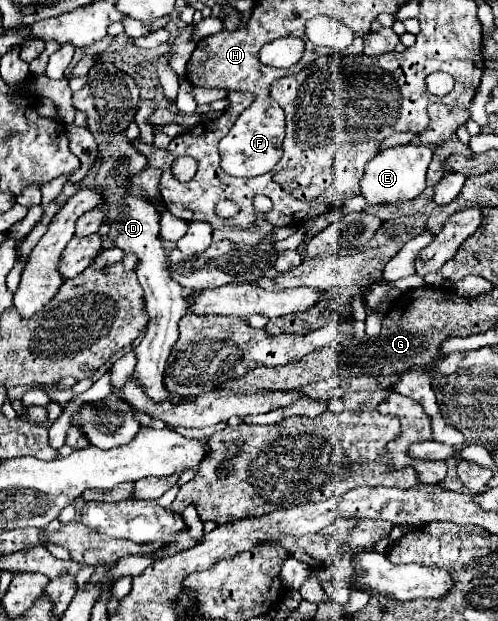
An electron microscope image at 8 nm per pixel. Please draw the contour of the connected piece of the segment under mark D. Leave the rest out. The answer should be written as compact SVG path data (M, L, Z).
M98 60L88 72L86 86L80 92L72 94L72 104L76 110L88 116L88 130L94 134L100 156L104 160L96 176L96 188L106 196L104 210L106 210L106 218L110 224L108 238L112 240L114 246L122 248L126 254L138 256L136 276L138 276L140 286L144 288L144 300L146 300L146 312L150 316L150 324L144 332L144 338L140 338L140 342L134 348L134 354L136 354L134 380L144 388L144 394L150 400L162 402L162 398L166 398L168 394L164 386L166 360L172 352L174 342L178 340L178 322L188 312L188 308L186 308L184 292L180 284L174 282L166 270L168 262L166 262L166 254L164 254L164 248L158 236L158 230L160 230L158 210L146 198L130 196L126 188L128 178L146 168L146 158L138 154L134 146L128 142L128 138L124 136L124 130L134 120L134 114L138 110L140 90L128 74L124 74L122 70L118 70L116 66L108 62Z

